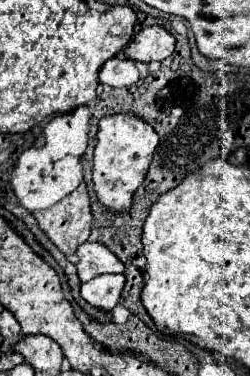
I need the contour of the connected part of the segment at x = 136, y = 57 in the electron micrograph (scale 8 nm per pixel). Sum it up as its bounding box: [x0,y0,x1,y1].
[124,25,174,61]

